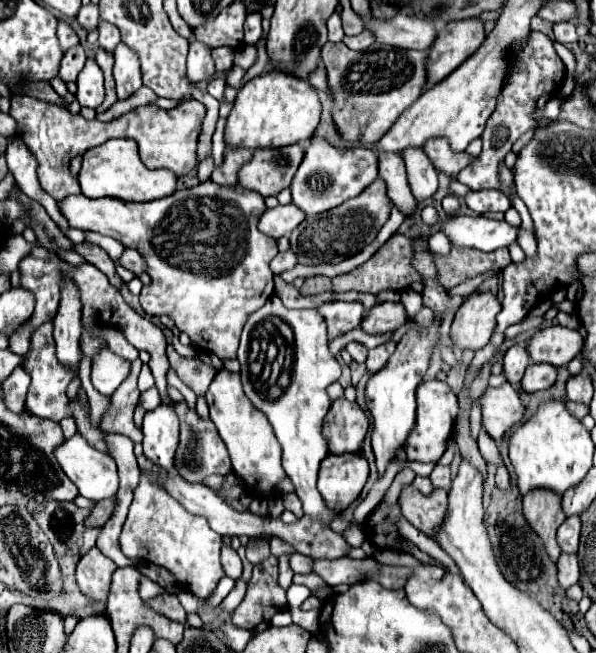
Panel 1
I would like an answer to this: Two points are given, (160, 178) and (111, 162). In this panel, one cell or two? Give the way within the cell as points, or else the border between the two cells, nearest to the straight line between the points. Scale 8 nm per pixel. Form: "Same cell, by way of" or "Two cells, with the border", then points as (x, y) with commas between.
Same cell, by way of (132, 175)

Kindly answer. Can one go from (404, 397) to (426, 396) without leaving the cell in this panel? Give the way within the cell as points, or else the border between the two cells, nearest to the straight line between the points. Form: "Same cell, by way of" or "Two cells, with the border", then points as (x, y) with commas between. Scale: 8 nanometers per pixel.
Two cells, with the border (404, 450), (405, 443), (407, 442), (407, 439), (409, 438), (411, 431), (413, 431), (416, 425), (416, 390), (422, 382)

